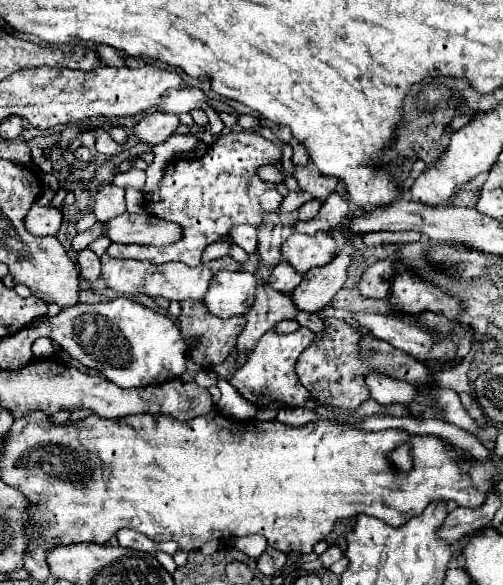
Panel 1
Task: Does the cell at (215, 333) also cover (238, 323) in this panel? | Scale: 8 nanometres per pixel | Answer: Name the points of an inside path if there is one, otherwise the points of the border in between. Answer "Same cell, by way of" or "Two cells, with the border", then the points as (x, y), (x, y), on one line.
Same cell, by way of (226, 330), (236, 322)

